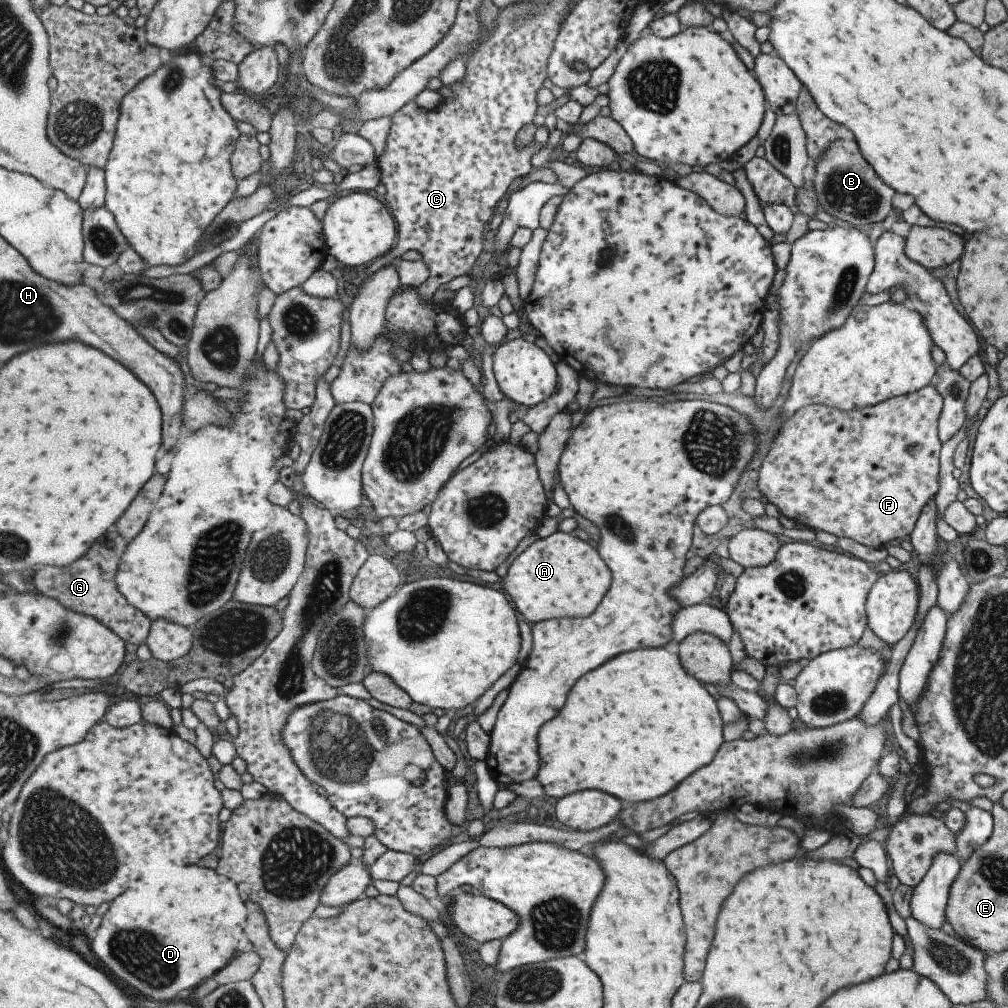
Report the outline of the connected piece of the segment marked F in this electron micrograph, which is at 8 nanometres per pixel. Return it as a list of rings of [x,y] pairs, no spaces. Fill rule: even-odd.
[[[929,384],[915,392],[897,395],[873,406],[860,409],[855,408],[853,410],[840,411],[831,409],[825,405],[809,405],[800,408],[782,424],[782,427],[764,454],[757,471],[757,488],[760,494],[765,496],[767,502],[776,506],[781,515],[785,516],[785,518],[790,518],[794,522],[797,522],[797,524],[801,524],[801,526],[805,526],[807,529],[813,531],[823,530],[833,534],[837,538],[848,538],[853,542],[872,549],[886,547],[887,542],[891,542],[895,538],[903,538],[907,534],[910,534],[920,510],[929,499],[933,499],[938,489],[938,456],[941,442],[937,436],[936,422],[941,407],[942,398],[939,396],[938,390],[935,390],[935,387]]]

